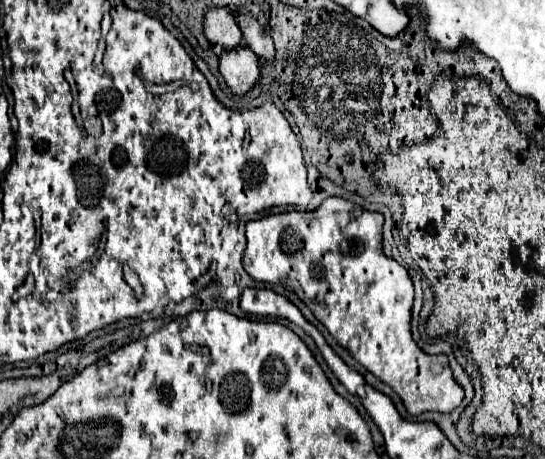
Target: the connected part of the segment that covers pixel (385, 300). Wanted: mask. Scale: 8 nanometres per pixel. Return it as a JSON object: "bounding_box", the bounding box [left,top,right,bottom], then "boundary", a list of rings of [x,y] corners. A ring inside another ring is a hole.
{"bounding_box":[243,198,463,416],"boundary":[[[327,198],[313,212],[287,212],[261,220],[247,222],[247,248],[243,254],[243,266],[249,276],[269,284],[283,284],[293,290],[315,314],[315,318],[329,330],[329,334],[345,348],[347,340],[359,336],[361,348],[357,360],[381,382],[389,384],[405,402],[411,416],[423,412],[453,412],[461,400],[463,390],[453,380],[445,354],[429,356],[411,338],[411,308],[413,308],[413,282],[407,270],[393,258],[383,254],[383,214],[363,210],[359,216],[353,212],[345,216],[345,208],[339,210],[339,198]],[[341,242],[349,242],[349,250],[341,250]]]}

